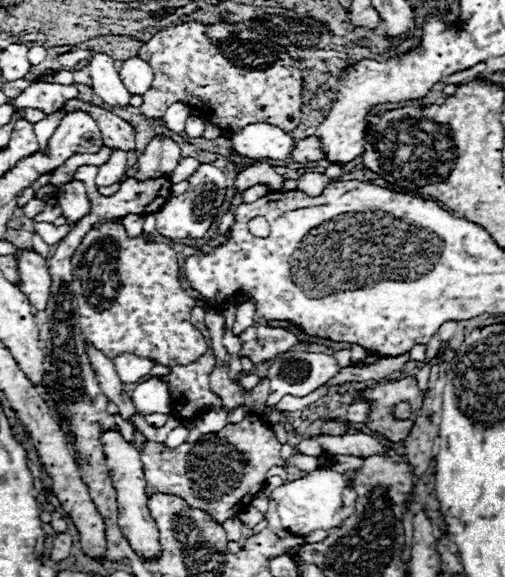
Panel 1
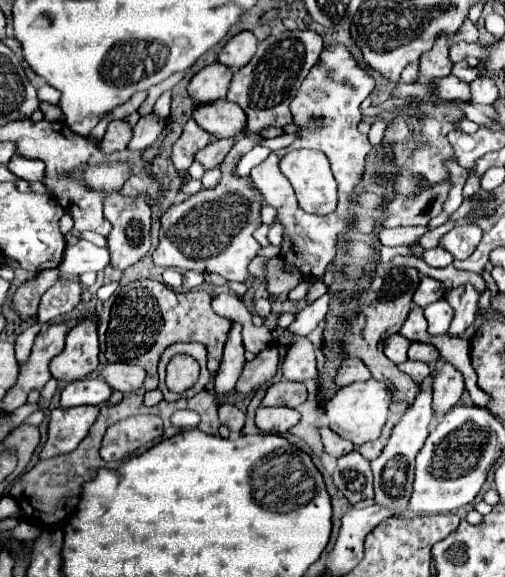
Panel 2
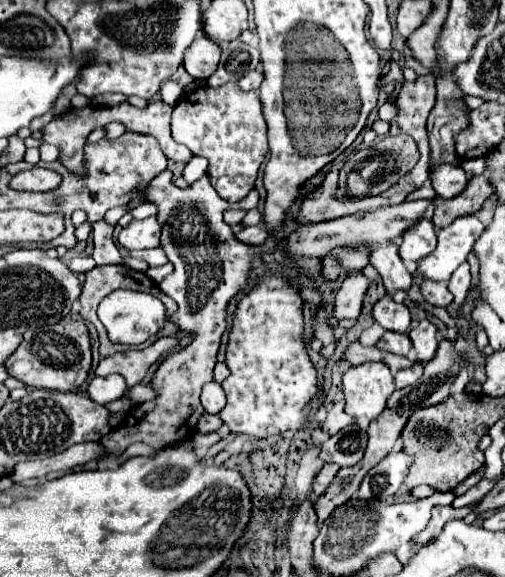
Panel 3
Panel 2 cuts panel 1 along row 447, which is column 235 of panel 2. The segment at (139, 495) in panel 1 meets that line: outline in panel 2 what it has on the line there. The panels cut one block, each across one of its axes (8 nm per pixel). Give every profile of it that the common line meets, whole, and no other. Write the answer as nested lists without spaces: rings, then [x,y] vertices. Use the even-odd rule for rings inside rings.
[[[220,98],[210,104],[200,104],[194,110],[194,120],[216,138],[230,138],[244,132],[246,114],[240,106]]]

